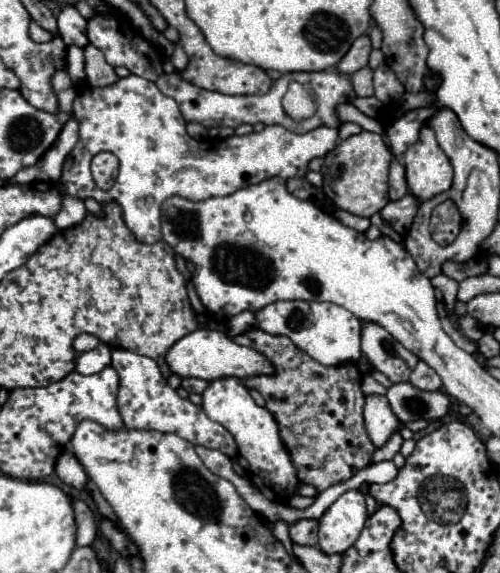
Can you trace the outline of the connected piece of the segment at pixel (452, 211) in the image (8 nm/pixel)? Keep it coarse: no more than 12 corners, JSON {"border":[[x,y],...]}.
{"border":[[443,201],[431,215],[431,237],[449,245],[461,219],[455,203]]}

